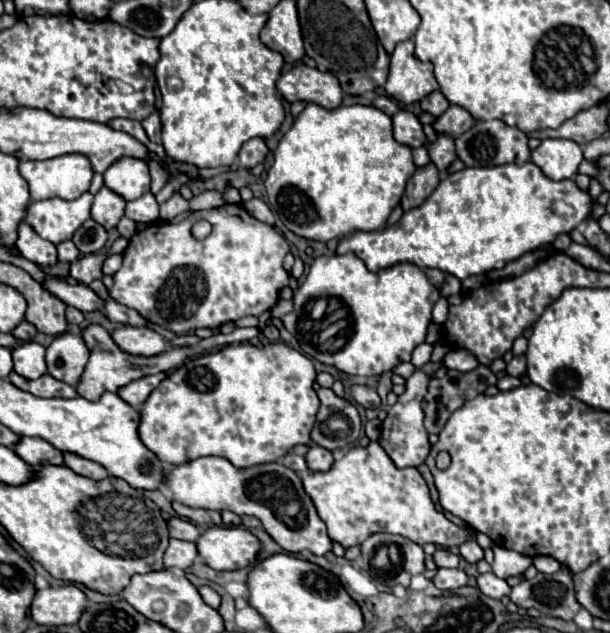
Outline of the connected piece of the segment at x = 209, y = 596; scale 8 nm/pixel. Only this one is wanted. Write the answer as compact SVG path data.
M202 585L202 587L198 587L198 593L202 595L202 599L204 599L210 607L214 607L214 609L218 609L218 607L220 607L220 595L218 595L212 587Z

